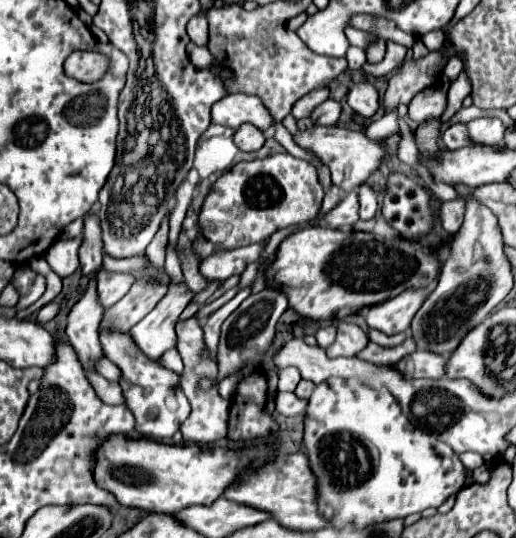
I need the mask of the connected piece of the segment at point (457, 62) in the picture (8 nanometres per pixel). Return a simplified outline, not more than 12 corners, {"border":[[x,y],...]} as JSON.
{"border":[[452,57],[443,70],[450,81],[454,81],[463,69],[463,62]]}

